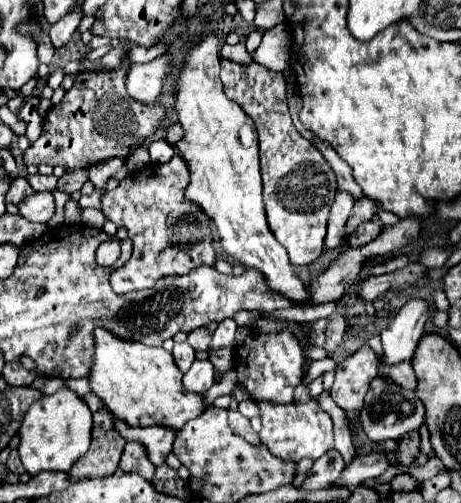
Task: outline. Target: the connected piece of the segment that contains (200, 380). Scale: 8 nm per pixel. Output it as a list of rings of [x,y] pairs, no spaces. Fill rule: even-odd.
[[[194,361],[192,367],[184,373],[184,387],[192,393],[204,393],[214,385],[214,365],[206,361]]]

